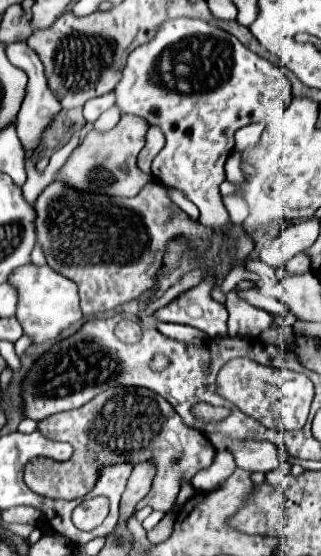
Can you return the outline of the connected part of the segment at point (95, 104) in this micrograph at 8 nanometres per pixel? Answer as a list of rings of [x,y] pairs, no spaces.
[[[108,93],[108,95],[102,95],[102,97],[96,97],[96,99],[90,99],[86,105],[84,105],[84,119],[92,125],[106,109],[110,109],[114,105],[114,93]]]

